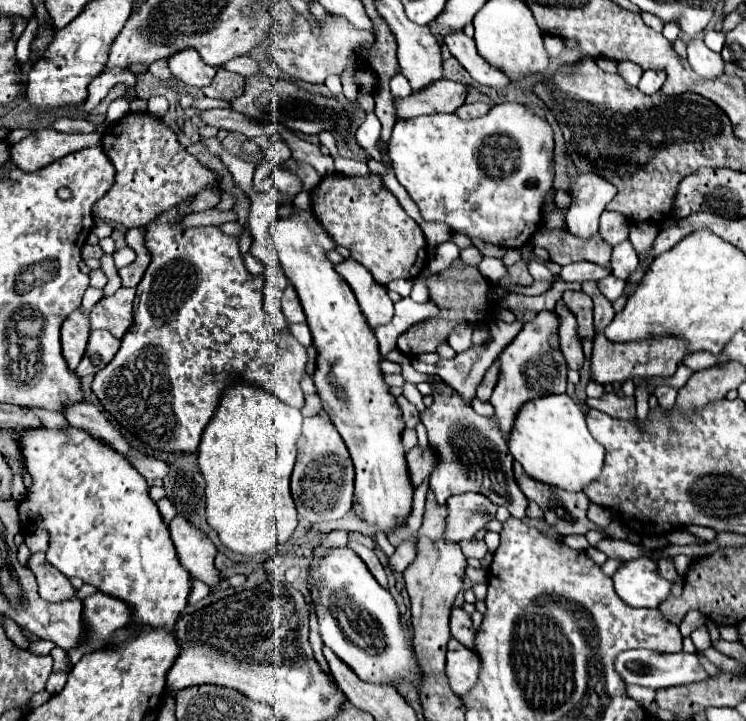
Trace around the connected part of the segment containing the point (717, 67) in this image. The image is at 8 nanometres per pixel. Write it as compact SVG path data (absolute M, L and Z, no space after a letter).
M691 39L687 43L687 61L693 71L705 79L713 79L713 75L723 73L723 59L719 53L713 53L703 39Z

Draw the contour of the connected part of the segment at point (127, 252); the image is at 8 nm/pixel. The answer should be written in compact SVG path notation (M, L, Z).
M127 246L123 249L116 250L113 253L113 258L114 258L115 266L117 270L119 270L131 264L133 261L135 261L136 254L131 248Z

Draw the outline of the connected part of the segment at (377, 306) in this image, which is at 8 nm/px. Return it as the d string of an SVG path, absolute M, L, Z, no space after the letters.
M347 259L345 263L335 267L337 273L349 283L353 289L357 303L369 323L369 327L375 331L379 325L387 325L393 319L393 301L387 295L387 287L379 285L371 273L357 263L355 259Z

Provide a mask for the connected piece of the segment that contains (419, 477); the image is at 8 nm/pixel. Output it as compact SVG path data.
M433 445L427 447L413 447L405 453L407 459L407 469L409 469L409 477L411 477L411 485L417 489L425 479L431 477L431 473L439 467L441 459L439 453Z

